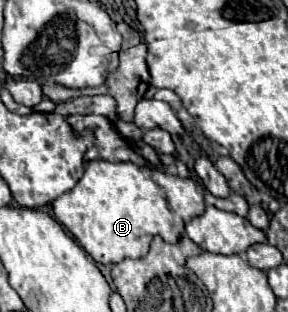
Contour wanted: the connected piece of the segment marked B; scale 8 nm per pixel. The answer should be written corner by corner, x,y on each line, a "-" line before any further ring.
92,160
86,164
82,180
66,194
58,196
54,202
54,216
64,224
78,244
100,264
116,264
124,258
140,258
150,250
154,236
162,236
166,242
176,244
184,236
184,228
196,216
204,212
204,184
198,178
180,178
148,166
138,166
132,162
108,162

